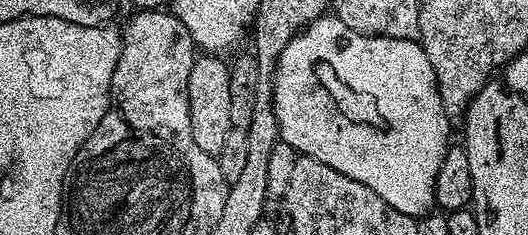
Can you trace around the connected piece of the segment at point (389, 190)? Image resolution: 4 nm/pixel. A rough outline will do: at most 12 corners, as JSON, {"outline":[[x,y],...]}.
{"outline":[[335,16],[273,73],[280,141],[415,219],[451,123],[420,41]]}

